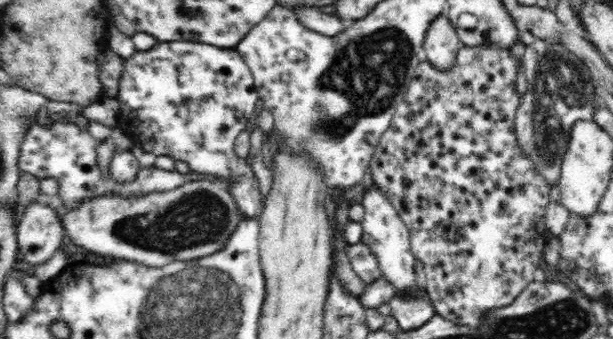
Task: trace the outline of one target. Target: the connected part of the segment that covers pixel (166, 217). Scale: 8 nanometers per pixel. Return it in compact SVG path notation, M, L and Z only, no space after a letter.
M205 178L142 196L103 194L81 200L72 210L57 204L64 232L85 253L135 261L147 267L191 261L221 251L243 218L237 209L225 184Z

